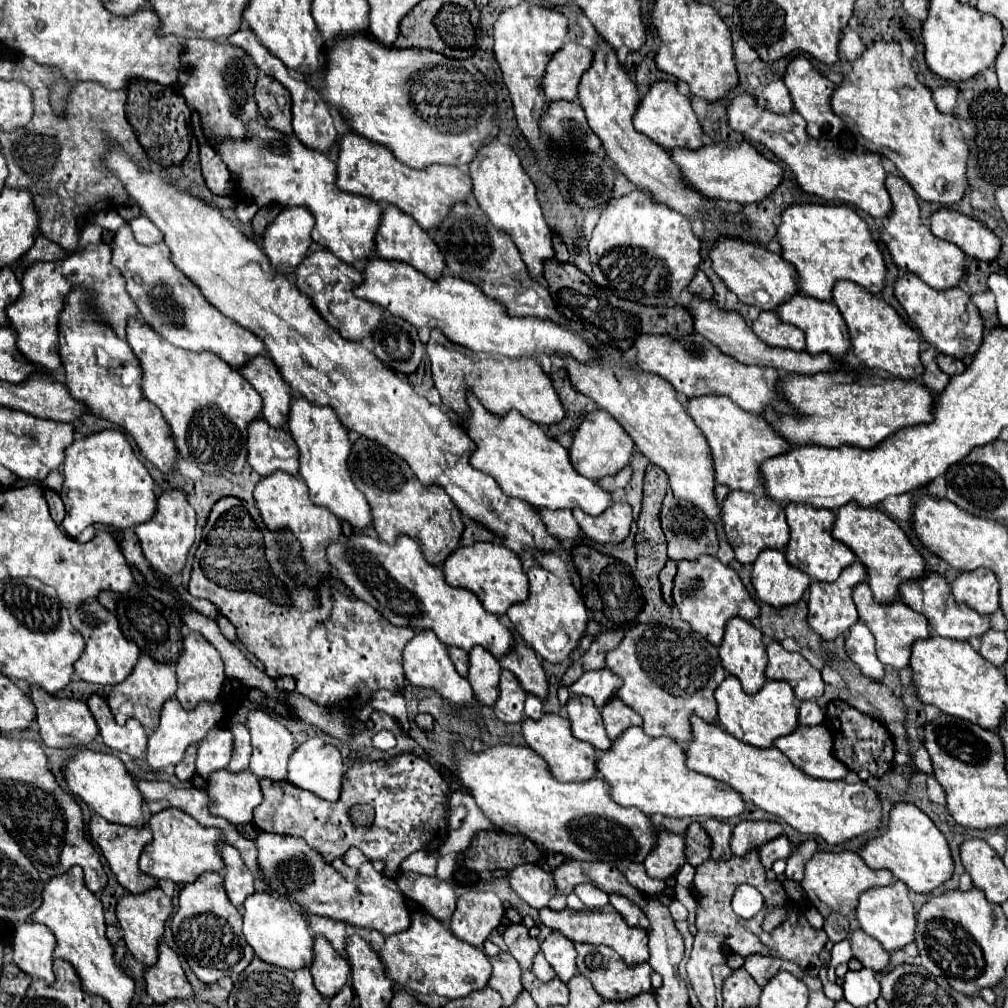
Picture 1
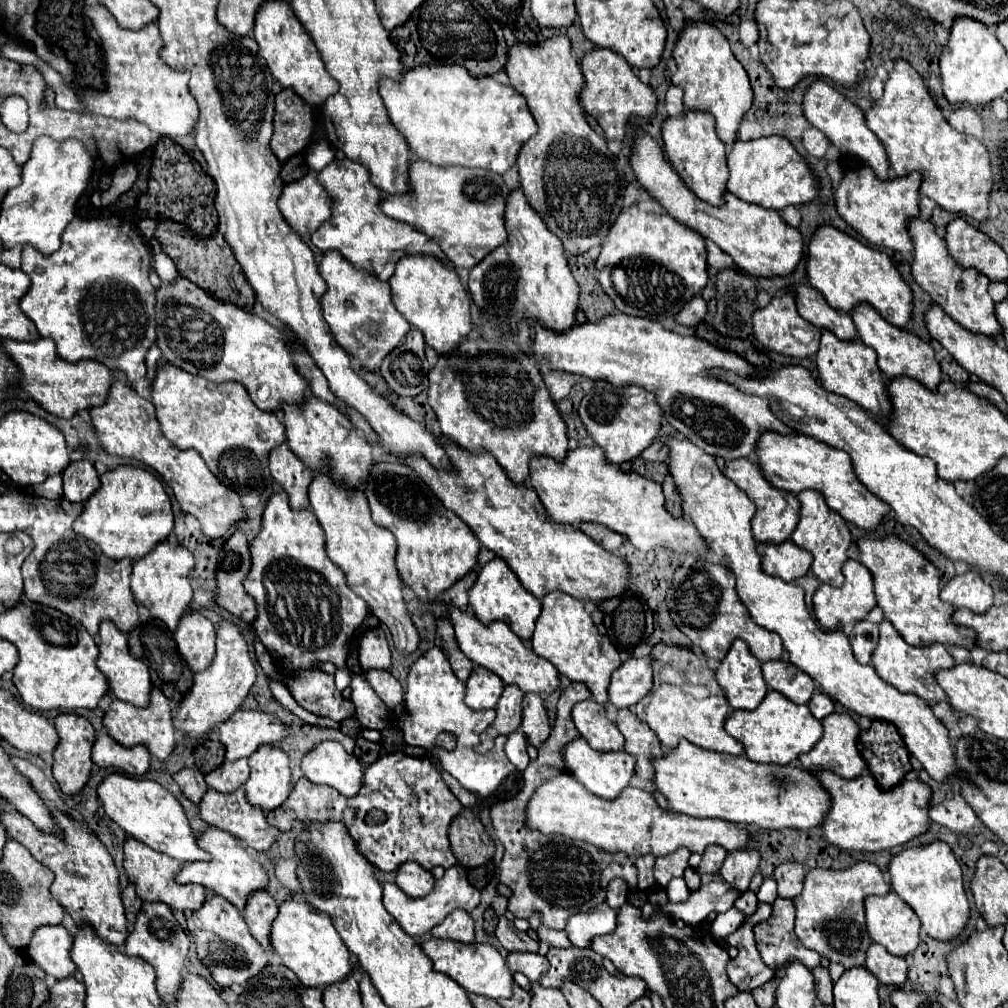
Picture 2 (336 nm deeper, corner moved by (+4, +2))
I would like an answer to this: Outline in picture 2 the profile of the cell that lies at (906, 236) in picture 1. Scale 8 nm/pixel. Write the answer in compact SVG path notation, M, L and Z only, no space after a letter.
M912 217L908 221L908 233L914 243L914 253L912 253L912 277L914 281L950 315L956 323L964 325L966 329L974 333L984 333L984 335L998 335L1000 325L996 323L994 315L994 301L988 293L988 283L990 279L982 275L976 269L960 269L952 257L948 255L946 243L942 237L936 235L934 225L930 221L922 221L918 217Z

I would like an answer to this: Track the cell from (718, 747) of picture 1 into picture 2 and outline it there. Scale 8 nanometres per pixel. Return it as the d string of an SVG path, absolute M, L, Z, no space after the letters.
M810 771L830 795L830 809L820 825L822 839L842 851L882 851L904 845L928 829L930 787L918 779L904 779L892 789L876 787L872 775L842 779L830 771Z

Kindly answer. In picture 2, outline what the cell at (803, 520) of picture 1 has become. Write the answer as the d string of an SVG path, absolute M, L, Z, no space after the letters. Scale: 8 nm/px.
M810 489L802 491L802 493L798 493L798 501L802 505L800 507L800 521L798 521L790 539L798 547L812 553L812 557L814 557L812 571L822 583L828 583L832 587L840 587L844 583L842 567L848 561L848 547L852 543L852 535L846 527L846 521L826 505L824 497L818 491L810 491Z

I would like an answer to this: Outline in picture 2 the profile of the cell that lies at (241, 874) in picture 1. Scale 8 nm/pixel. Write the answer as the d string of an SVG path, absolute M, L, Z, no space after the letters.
M254 891L248 901L246 907L242 911L244 921L252 933L252 937L264 945L264 949L270 951L270 943L268 943L268 927L272 923L272 919L276 917L276 901L270 897L268 891Z

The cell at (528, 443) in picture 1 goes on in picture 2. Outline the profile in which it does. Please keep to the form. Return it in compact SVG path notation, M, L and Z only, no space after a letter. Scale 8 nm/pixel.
M578 447L574 451L568 451L562 461L556 461L546 455L536 455L530 459L530 475L528 475L528 485L534 487L538 493L548 519L552 523L582 523L582 521L592 521L592 523L602 523L612 531L622 533L628 537L634 547L640 551L650 551L652 547L668 547L678 553L704 553L706 543L698 537L696 527L688 517L674 519L666 509L664 509L664 495L662 487L636 471L622 471L618 465L610 465L604 459L604 453L600 447Z

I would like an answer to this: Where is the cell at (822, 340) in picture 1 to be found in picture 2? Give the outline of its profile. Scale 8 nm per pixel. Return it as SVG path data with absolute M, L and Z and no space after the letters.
M822 329L820 337L820 349L816 353L816 367L820 375L820 383L824 389L844 395L850 401L858 403L866 411L870 411L876 417L888 417L890 415L890 401L886 395L886 379L880 373L876 365L876 353L862 341L842 341L836 339L836 335Z

